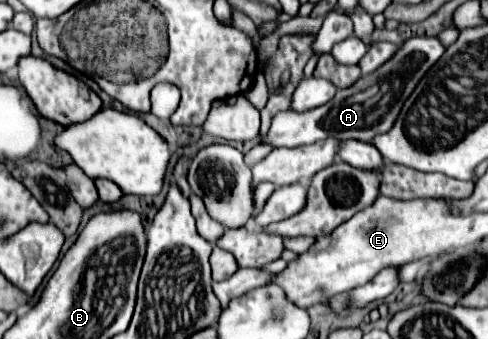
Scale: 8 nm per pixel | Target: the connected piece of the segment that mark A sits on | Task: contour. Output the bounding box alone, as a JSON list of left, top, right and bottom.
[264,38,446,148]

